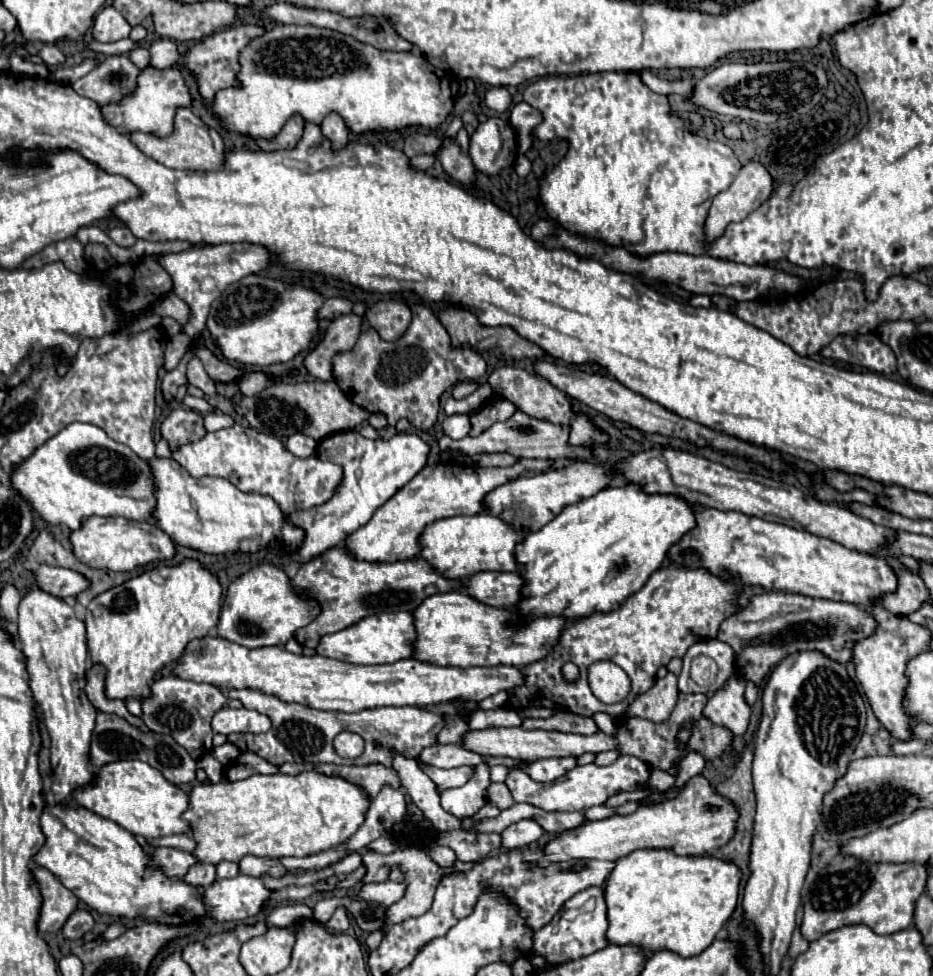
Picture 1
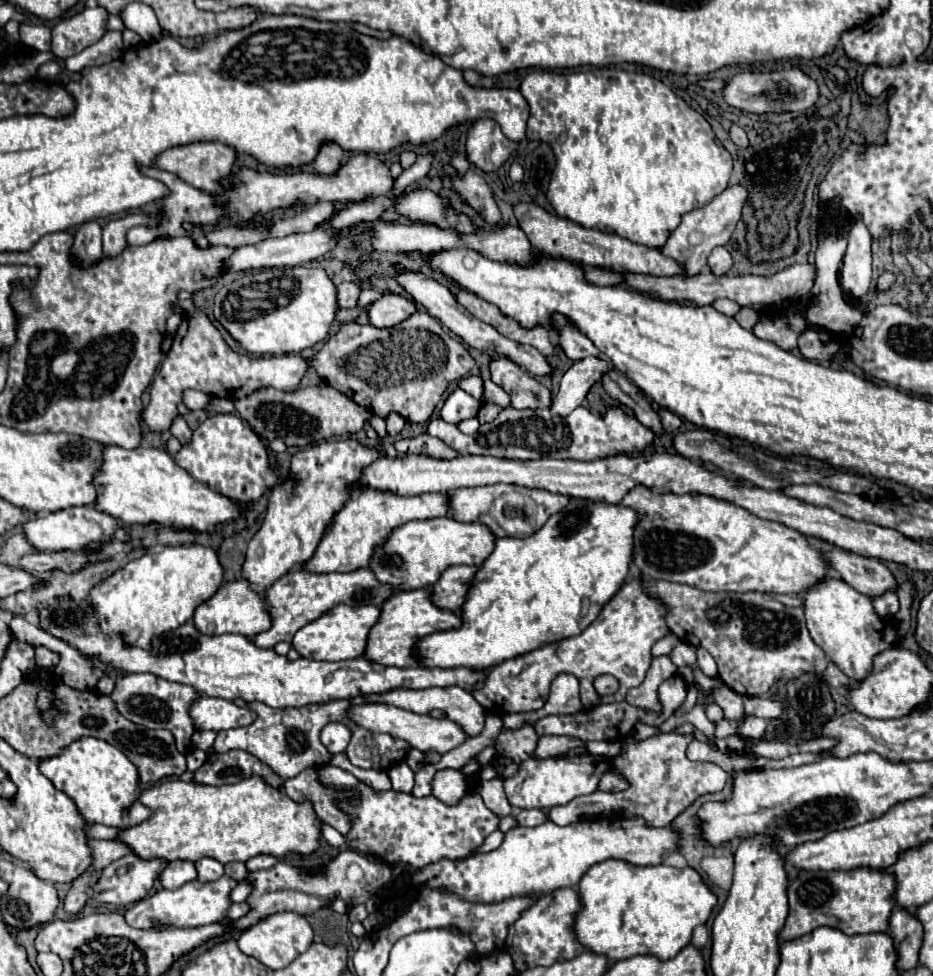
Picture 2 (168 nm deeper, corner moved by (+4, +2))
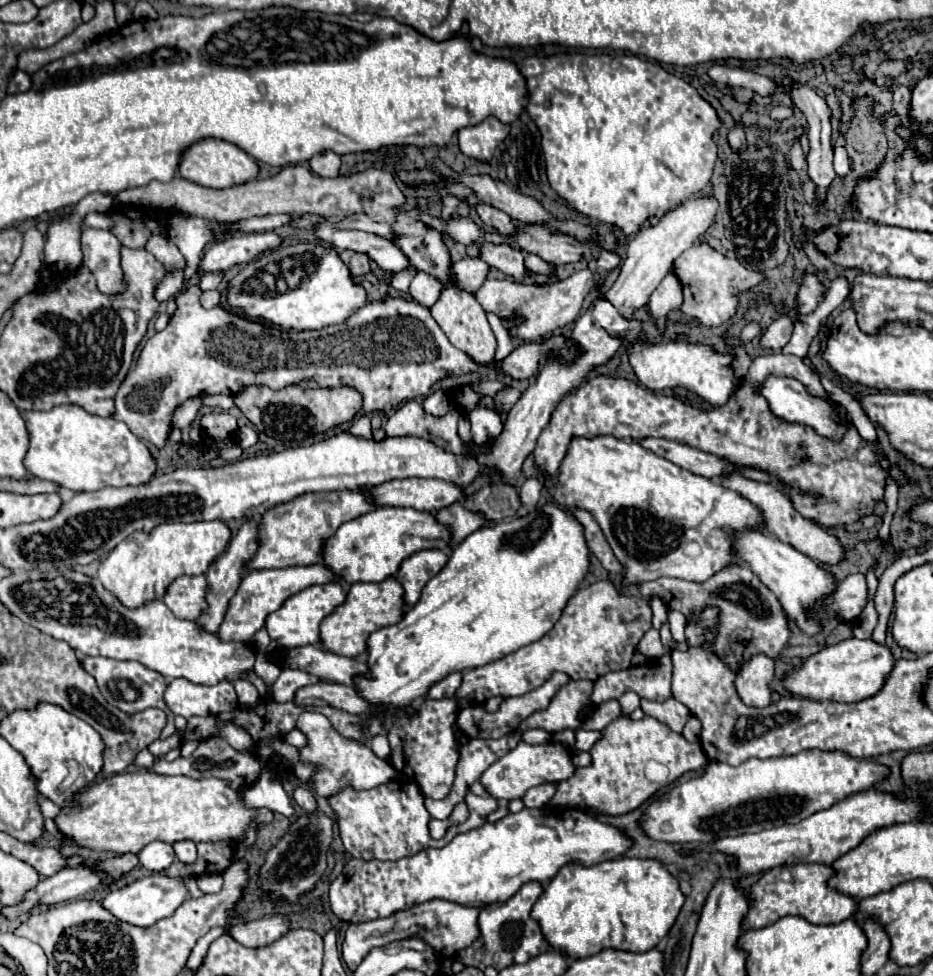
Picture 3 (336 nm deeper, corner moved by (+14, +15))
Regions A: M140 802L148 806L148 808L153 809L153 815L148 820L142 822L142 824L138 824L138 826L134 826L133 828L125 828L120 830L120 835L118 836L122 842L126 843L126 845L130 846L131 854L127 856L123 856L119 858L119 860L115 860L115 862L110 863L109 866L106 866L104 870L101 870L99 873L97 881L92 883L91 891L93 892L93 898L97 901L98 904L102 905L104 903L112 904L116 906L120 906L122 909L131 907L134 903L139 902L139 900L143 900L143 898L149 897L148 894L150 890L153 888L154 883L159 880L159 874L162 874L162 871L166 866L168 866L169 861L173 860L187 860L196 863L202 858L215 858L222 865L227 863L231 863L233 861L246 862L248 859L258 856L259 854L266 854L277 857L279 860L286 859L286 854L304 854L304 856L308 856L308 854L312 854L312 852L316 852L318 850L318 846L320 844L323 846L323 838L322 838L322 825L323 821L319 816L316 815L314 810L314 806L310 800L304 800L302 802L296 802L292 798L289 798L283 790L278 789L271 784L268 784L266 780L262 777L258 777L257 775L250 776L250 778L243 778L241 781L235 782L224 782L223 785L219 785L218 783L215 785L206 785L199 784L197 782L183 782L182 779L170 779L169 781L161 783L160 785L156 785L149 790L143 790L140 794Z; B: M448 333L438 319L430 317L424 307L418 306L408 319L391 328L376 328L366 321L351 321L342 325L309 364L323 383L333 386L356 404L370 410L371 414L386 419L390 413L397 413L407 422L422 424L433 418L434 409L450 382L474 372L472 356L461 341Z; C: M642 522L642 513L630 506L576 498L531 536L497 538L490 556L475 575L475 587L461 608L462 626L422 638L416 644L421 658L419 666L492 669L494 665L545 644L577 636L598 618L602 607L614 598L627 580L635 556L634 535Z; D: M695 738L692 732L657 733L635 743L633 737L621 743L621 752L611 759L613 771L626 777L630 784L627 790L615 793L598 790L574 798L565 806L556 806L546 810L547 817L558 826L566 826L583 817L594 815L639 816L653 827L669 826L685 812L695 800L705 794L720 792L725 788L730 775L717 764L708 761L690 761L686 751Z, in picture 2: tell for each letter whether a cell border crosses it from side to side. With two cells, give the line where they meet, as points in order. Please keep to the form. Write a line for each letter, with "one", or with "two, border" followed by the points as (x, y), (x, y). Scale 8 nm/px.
A: two, border (131, 853), (142, 857), (162, 857), (168, 861)
B: one
C: one
D: one

